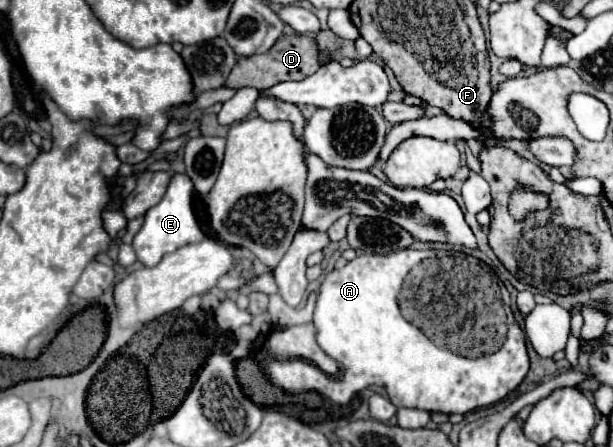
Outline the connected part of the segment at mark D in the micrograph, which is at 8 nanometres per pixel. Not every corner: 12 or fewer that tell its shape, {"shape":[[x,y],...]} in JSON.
{"shape":[[281,34],[269,52],[239,58],[233,90],[303,80],[321,68],[307,34]]}

